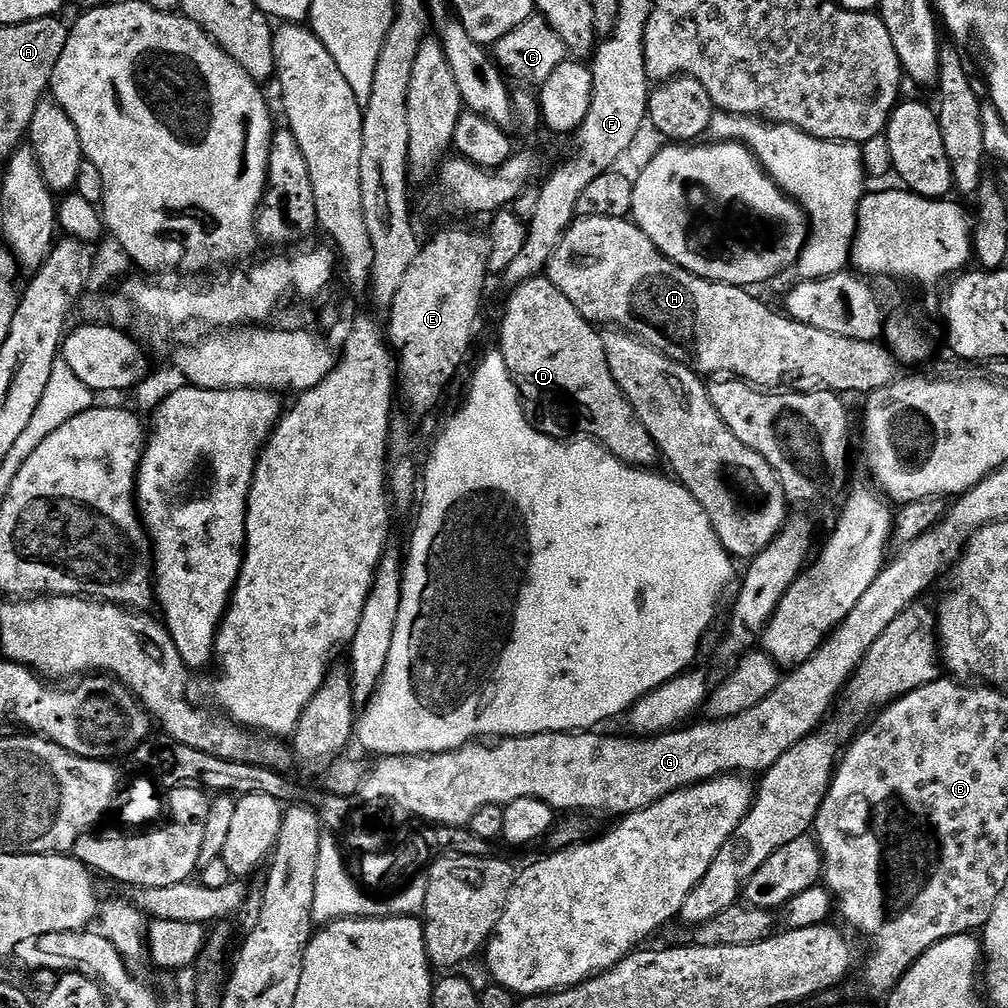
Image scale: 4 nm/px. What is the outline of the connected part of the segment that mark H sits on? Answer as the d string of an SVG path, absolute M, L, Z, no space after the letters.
M585 216L573 220L572 224L566 230L562 242L554 250L546 269L547 279L552 281L570 302L589 322L597 326L611 326L613 329L626 332L630 336L635 336L643 344L649 344L654 350L658 350L666 358L670 358L679 364L685 364L694 372L699 372L701 377L716 378L721 374L731 374L735 379L742 380L746 384L751 384L757 390L763 390L765 393L774 392L835 392L845 394L844 392L877 392L886 386L895 384L901 375L902 365L891 351L888 352L883 348L883 343L874 340L855 340L854 338L842 338L842 334L829 334L826 330L818 330L818 326L806 326L797 320L791 320L783 311L775 312L772 308L767 308L762 301L756 296L751 296L747 287L738 284L718 284L714 280L703 280L700 276L690 274L684 268L679 268L672 260L668 260L650 238L631 219L623 220L622 218L590 218Z

